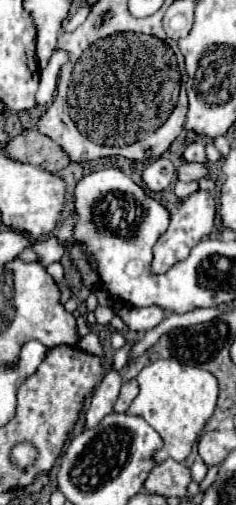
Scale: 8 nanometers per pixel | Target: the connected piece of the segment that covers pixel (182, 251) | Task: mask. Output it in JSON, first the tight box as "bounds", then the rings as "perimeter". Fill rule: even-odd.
{"bounds":[151,190,217,274],"perimeter":[[[197,190],[195,194],[185,198],[179,204],[177,212],[171,216],[171,224],[169,224],[167,232],[157,240],[157,244],[153,248],[153,254],[155,254],[153,264],[151,264],[153,272],[163,274],[171,266],[175,266],[179,260],[185,260],[189,256],[191,248],[215,230],[215,216],[217,216],[217,204],[215,204],[215,198],[209,192]]]}

